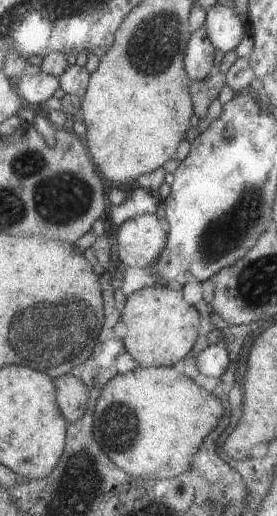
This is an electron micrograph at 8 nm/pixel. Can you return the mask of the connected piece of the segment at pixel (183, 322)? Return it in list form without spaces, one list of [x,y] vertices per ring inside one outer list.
[[[151,286],[127,297],[122,321],[127,327],[124,344],[141,368],[174,366],[189,357],[189,349],[197,337],[199,312],[183,297],[180,286]]]

